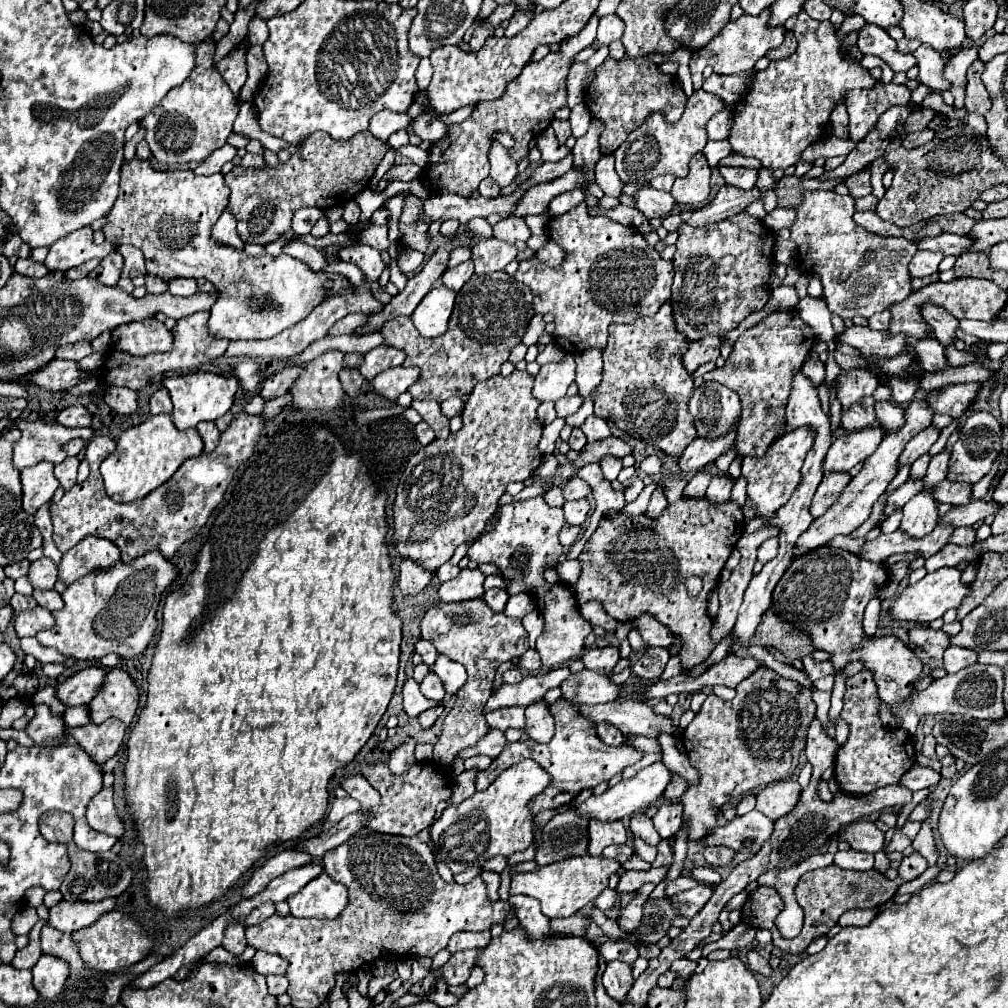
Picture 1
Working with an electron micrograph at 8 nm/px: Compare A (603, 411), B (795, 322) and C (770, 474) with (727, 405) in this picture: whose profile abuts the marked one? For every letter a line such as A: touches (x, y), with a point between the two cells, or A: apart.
A: touches (690, 413)
B: touches (731, 390)
C: apart

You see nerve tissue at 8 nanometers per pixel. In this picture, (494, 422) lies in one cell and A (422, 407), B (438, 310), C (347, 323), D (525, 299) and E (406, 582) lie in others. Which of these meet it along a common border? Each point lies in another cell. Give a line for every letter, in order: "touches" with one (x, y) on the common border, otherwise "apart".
A: touches (443, 438)
B: apart
C: apart
D: touches (483, 381)
E: touches (418, 563)

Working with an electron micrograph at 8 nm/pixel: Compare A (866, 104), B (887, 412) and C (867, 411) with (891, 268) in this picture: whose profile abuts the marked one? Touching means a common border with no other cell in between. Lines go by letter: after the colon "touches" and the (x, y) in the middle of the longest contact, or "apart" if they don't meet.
A: apart
B: apart
C: apart

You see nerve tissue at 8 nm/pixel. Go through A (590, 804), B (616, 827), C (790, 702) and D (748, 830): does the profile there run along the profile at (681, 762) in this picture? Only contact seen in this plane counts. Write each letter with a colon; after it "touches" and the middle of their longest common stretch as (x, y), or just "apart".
A: touches (666, 766)
B: apart
C: touches (693, 768)
D: apart

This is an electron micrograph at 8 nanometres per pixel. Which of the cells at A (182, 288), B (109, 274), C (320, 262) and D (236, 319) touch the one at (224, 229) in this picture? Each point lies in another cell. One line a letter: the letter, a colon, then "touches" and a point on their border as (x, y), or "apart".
A: apart
B: apart
C: apart
D: touches (219, 241)

